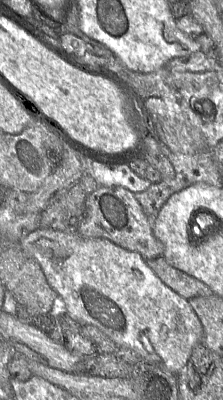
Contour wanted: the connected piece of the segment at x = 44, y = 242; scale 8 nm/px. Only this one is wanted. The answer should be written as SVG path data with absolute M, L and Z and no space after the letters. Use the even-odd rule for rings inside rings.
M38 228L19 241L22 249L40 265L50 287L61 299L61 308L79 324L91 324L104 332L117 346L128 348L145 361L162 364L167 370L178 375L186 365L193 348L202 343L203 327L189 301L168 287L148 266L146 259L138 252L127 250L105 238L83 238L75 230L54 230Z

